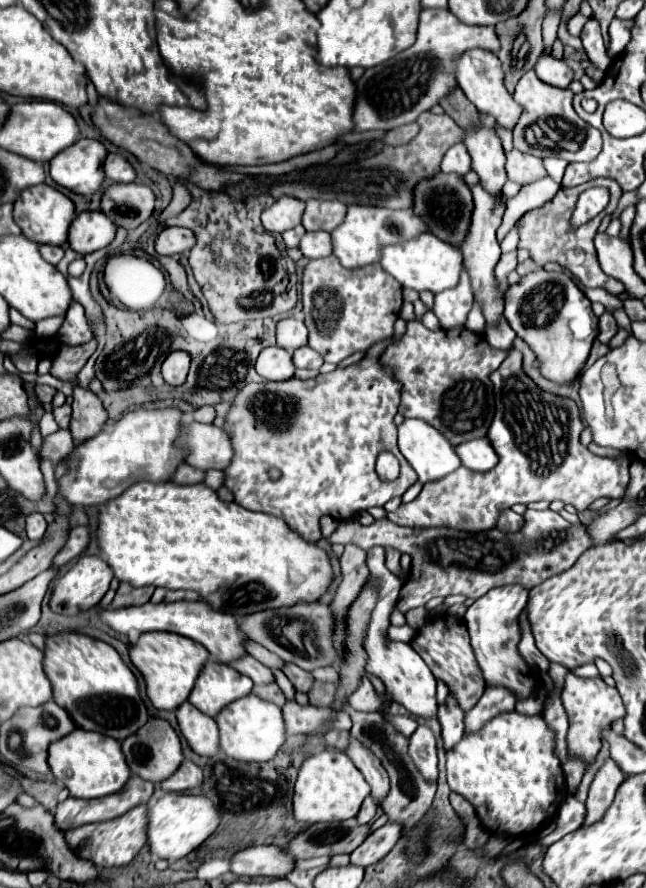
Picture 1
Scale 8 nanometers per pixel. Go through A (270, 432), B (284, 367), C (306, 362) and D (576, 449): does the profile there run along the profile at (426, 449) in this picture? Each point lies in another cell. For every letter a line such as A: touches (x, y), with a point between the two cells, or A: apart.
A: touches (404, 456)
B: apart
C: apart
D: touches (444, 476)

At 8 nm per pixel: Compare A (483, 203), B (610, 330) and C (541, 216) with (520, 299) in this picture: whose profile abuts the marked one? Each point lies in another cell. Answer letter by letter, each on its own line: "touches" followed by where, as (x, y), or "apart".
A: touches (504, 305)
B: touches (597, 328)
C: touches (572, 277)

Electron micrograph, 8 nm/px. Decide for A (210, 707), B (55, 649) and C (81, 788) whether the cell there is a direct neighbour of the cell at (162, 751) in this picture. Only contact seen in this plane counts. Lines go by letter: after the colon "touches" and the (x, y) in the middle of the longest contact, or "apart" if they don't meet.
A: apart
B: touches (136, 730)
C: touches (124, 758)

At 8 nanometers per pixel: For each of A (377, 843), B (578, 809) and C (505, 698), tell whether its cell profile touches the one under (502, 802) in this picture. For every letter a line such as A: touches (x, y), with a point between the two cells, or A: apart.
A: apart
B: touches (559, 806)
C: touches (489, 720)

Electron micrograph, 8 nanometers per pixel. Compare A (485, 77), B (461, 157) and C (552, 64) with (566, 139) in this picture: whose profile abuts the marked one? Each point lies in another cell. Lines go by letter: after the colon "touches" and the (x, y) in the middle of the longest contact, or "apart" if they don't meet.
A: touches (521, 110)
B: apart
C: touches (547, 82)

